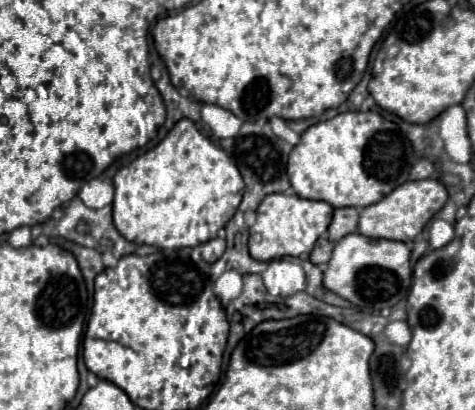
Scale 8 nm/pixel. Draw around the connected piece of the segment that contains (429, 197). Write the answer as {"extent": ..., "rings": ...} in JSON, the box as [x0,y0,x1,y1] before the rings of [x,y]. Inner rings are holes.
{"extent":[358,179,448,243],"rings":[[[438,179],[406,181],[400,187],[396,187],[390,195],[386,195],[382,201],[368,205],[360,211],[358,233],[370,239],[394,239],[410,243],[424,229],[424,225],[444,207],[446,199],[448,199],[446,187]]]}

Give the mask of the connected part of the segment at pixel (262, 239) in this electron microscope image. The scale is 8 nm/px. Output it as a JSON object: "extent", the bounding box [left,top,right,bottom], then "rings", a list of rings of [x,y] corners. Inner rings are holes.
{"extent":[250,193,332,261],"rings":[[[272,193],[256,209],[256,221],[250,227],[250,255],[256,261],[270,261],[282,257],[300,257],[310,253],[316,239],[326,233],[332,217],[332,205],[324,201],[310,201],[298,195]]]}

